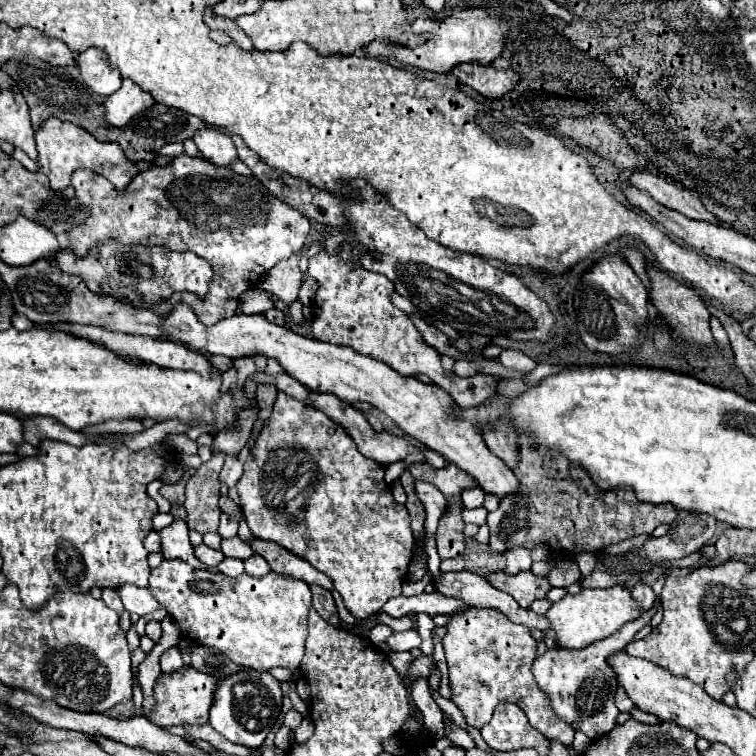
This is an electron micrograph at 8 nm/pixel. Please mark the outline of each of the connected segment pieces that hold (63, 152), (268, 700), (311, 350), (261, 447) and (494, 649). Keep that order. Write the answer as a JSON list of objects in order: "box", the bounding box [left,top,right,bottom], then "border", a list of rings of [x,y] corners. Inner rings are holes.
[{"box":[12,119,137,191],"border":[[[47,119],[37,131],[35,131],[35,141],[37,141],[37,153],[39,159],[33,161],[20,149],[15,149],[12,157],[18,160],[29,171],[41,171],[49,179],[49,187],[53,191],[65,189],[71,181],[71,173],[79,167],[91,169],[99,175],[105,175],[117,189],[125,189],[131,177],[137,175],[137,167],[133,161],[129,161],[123,155],[123,149],[117,143],[99,143],[89,131],[83,131],[81,127],[61,121],[61,119]]]},{"box":[209,669,283,749],"border":[[[243,669],[219,681],[215,701],[209,713],[209,723],[231,743],[241,743],[249,749],[259,749],[281,713],[281,701],[283,693],[277,679],[273,679],[267,671]]]},{"box":[161,303,519,499],"border":[[[177,303],[177,307],[173,307],[173,311],[163,319],[161,329],[171,335],[173,341],[189,345],[191,349],[201,353],[225,355],[229,359],[257,355],[275,359],[287,375],[295,377],[311,391],[337,395],[341,401],[347,401],[351,405],[355,401],[371,403],[387,417],[391,417],[407,435],[411,435],[425,447],[441,453],[449,463],[471,475],[485,493],[497,495],[499,499],[519,493],[519,481],[513,471],[487,449],[477,429],[469,421],[461,419],[461,411],[449,397],[449,393],[445,393],[445,389],[435,383],[425,385],[415,377],[405,377],[393,371],[387,363],[361,355],[349,347],[296,334],[289,328],[270,323],[263,315],[241,313],[221,319],[213,327],[205,327],[193,315],[193,309],[189,309],[187,303]]]},{"box":[237,391,415,619],"border":[[[279,391],[273,413],[263,427],[255,447],[251,449],[249,459],[245,461],[245,471],[243,477],[237,481],[237,491],[253,537],[273,541],[287,551],[307,559],[315,569],[323,571],[333,579],[335,589],[341,593],[343,603],[351,611],[351,615],[367,619],[369,615],[381,611],[383,603],[389,597],[401,595],[401,585],[407,577],[415,549],[409,513],[393,499],[391,487],[385,483],[383,475],[383,467],[373,459],[361,455],[355,441],[341,425],[325,417],[321,411],[309,405],[301,405],[285,391]],[[293,485],[295,489],[315,487],[297,513],[289,511],[289,501],[285,501],[285,495],[289,495]]]},{"box":[443,607,575,747],"border":[[[471,607],[449,621],[447,635],[443,637],[443,647],[449,667],[453,703],[463,711],[469,725],[481,729],[485,723],[489,723],[493,709],[501,701],[517,701],[517,705],[527,713],[529,723],[539,733],[543,733],[547,739],[557,739],[565,747],[573,745],[575,731],[557,719],[547,703],[545,693],[537,687],[531,675],[537,643],[525,625],[511,623],[497,609]]]}]

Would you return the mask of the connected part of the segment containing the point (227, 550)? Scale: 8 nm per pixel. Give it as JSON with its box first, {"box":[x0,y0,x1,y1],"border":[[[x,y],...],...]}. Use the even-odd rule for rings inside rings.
{"box":[221,537,253,559],"border":[[[231,537],[231,539],[223,539],[221,543],[221,551],[225,557],[237,557],[237,559],[249,559],[253,555],[253,549],[249,543],[245,543],[239,537]]]}

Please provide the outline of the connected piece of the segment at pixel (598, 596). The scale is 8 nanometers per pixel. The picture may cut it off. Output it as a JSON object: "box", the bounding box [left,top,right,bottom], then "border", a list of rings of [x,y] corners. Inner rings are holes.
{"box":[547,585,639,649],"border":[[[623,585],[611,589],[585,589],[579,595],[565,595],[561,601],[553,603],[547,611],[551,629],[557,635],[557,645],[561,649],[585,649],[591,643],[609,637],[621,625],[639,617],[637,603]]]}

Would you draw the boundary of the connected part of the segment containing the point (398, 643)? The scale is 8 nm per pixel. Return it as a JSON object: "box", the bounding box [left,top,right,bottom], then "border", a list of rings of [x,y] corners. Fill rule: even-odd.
{"box":[387,630,421,652],"border":[[[416,630],[393,632],[387,639],[387,644],[392,651],[405,652],[410,651],[412,648],[419,648],[421,638]]]}

